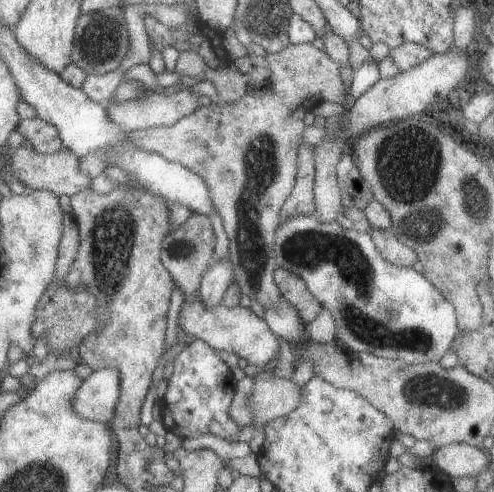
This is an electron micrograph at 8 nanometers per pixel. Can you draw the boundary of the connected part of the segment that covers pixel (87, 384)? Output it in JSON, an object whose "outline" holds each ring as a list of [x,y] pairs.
{"outline":[[[104,367],[92,371],[72,396],[72,410],[82,420],[108,424],[118,400],[118,370]]]}

